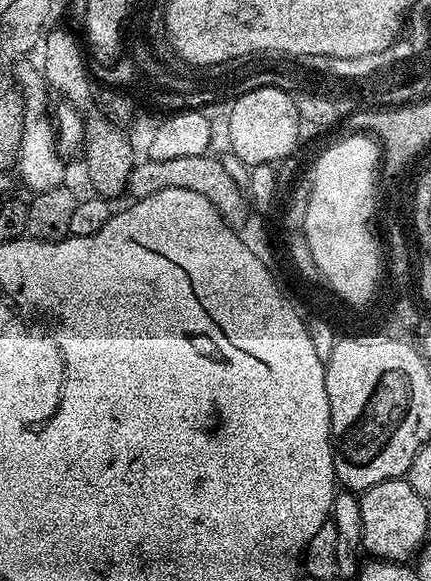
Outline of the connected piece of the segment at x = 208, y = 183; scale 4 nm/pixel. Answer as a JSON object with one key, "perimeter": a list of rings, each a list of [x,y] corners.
{"perimeter":[[[187,155],[176,159],[162,159],[151,161],[144,159],[139,162],[132,171],[127,190],[135,200],[154,195],[158,191],[167,189],[181,189],[182,191],[195,191],[210,203],[224,216],[225,221],[233,227],[240,227],[240,224],[248,217],[250,201],[245,190],[234,182],[226,167],[212,155]]]}

